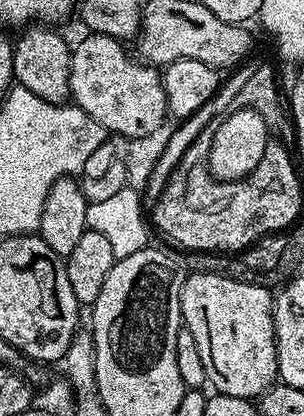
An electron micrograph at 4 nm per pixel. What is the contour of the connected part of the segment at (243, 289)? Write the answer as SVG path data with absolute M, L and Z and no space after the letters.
M188 273L185 276L180 292L182 325L194 335L194 343L198 343L208 385L214 387L216 393L256 399L277 380L273 300L273 290L266 285L251 285L220 273Z

